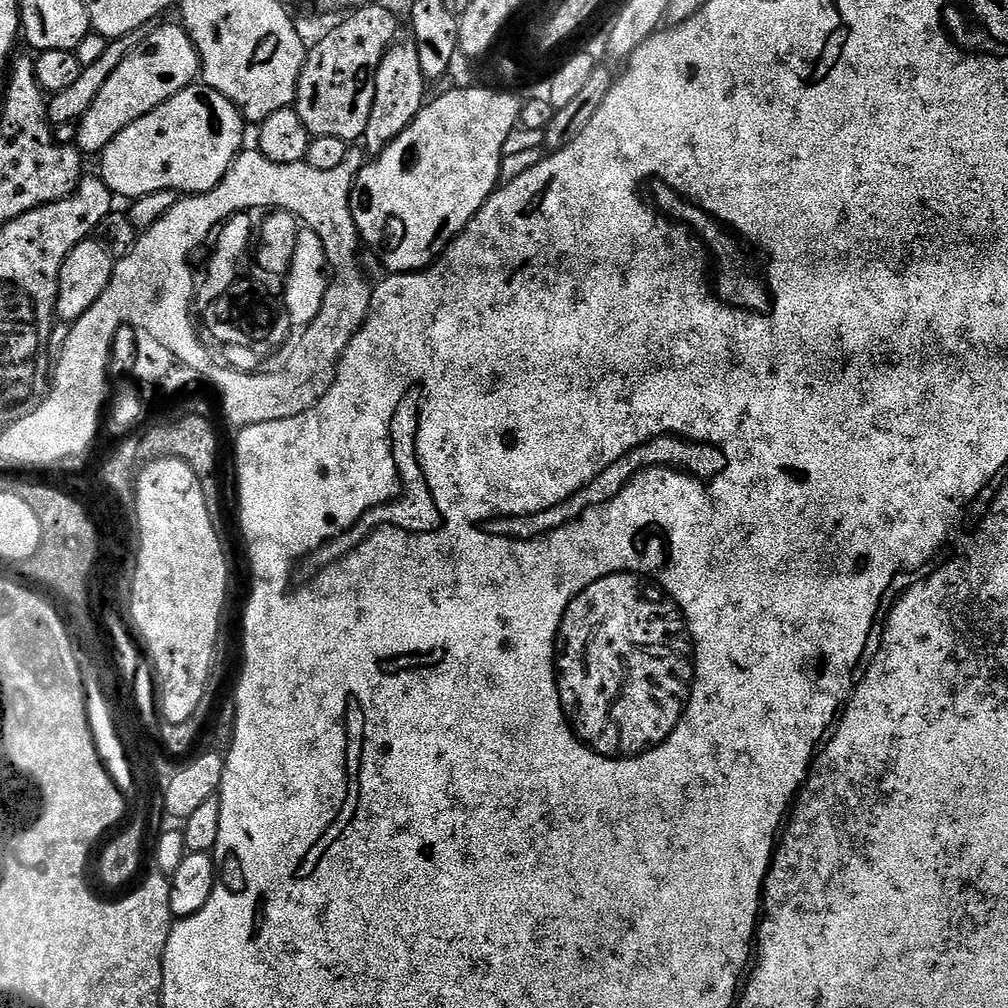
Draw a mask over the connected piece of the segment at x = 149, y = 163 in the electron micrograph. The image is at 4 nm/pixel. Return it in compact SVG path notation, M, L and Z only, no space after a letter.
M193 82L115 136L99 157L98 175L117 197L139 198L167 188L177 194L208 192L245 147L244 127L240 109L218 90Z

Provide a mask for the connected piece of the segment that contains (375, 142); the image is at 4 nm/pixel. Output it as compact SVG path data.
M414 46L407 47L401 52L398 50L399 47L389 48L376 71L370 122L366 122L366 130L362 137L362 148L365 153L380 153L394 138L398 138L398 134L402 134L402 130L412 125L414 118L426 103L426 81L422 74L422 66L418 66L418 50Z

